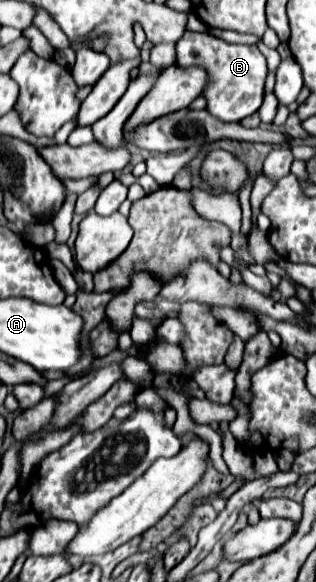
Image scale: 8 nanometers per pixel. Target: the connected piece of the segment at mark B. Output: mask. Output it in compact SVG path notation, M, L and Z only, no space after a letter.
M186 31L176 43L176 65L202 67L208 73L208 83L202 91L206 111L220 121L240 121L258 111L264 97L266 59L256 45L230 45L210 33Z

